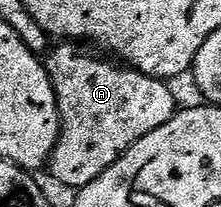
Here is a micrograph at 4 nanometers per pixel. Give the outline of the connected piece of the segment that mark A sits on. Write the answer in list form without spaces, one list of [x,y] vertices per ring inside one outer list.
[[[71,41],[60,42],[60,47],[52,46],[45,59],[45,66],[53,93],[59,106],[59,140],[51,154],[49,172],[59,183],[78,189],[89,185],[89,181],[97,181],[109,165],[113,165],[127,150],[145,133],[153,133],[153,129],[161,129],[165,121],[175,116],[177,104],[175,95],[168,84],[161,79],[155,79],[150,73],[136,71],[126,65],[114,67],[103,59],[94,59],[82,51],[82,46]]]

